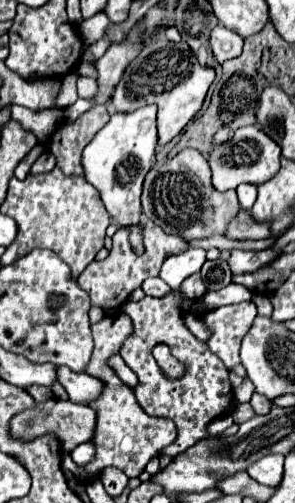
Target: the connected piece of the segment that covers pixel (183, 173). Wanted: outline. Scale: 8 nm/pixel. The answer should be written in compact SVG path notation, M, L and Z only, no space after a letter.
M184 149L174 159L168 159L160 171L146 175L142 191L142 213L160 225L166 233L182 235L184 239L194 241L212 235L224 235L228 223L234 219L234 215L240 213L240 203L234 189L214 189L208 159L200 151Z

